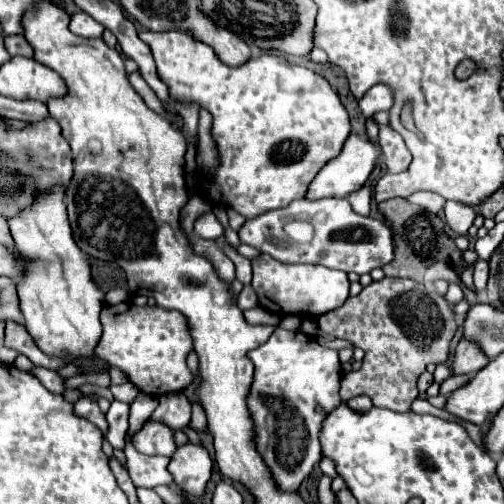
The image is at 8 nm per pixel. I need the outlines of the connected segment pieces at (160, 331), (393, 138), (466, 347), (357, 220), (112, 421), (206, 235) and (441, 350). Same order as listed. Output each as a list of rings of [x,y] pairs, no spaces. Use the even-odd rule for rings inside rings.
[[[133,303],[111,305],[111,309],[105,305],[101,325],[103,335],[95,347],[95,355],[113,367],[119,367],[141,393],[161,397],[185,391],[189,383],[193,383],[193,373],[185,365],[187,353],[193,349],[193,339],[181,313],[149,305],[137,307]]]
[[[381,127],[379,145],[389,173],[401,173],[411,165],[411,153],[403,143],[403,137],[391,127]]]
[[[467,339],[459,341],[457,351],[455,351],[455,363],[453,363],[455,375],[461,375],[461,373],[475,375],[487,363],[489,363],[489,357],[485,355],[485,351],[479,345],[475,345],[473,341],[467,341]]]
[[[299,199],[289,203],[285,209],[269,211],[263,213],[255,219],[247,219],[247,223],[239,229],[239,239],[241,243],[247,243],[255,247],[261,253],[267,253],[275,257],[281,263],[317,263],[329,269],[341,269],[345,273],[371,273],[375,267],[383,267],[393,261],[393,235],[391,229],[385,225],[383,219],[373,219],[373,217],[361,217],[357,215],[347,199],[317,199],[317,201],[307,201]]]
[[[113,401],[111,409],[107,411],[107,421],[109,421],[109,433],[105,435],[107,441],[115,449],[123,449],[125,447],[123,437],[129,429],[129,405],[121,401]]]
[[[209,211],[205,213],[203,217],[199,217],[195,221],[195,231],[193,231],[197,237],[201,239],[217,239],[223,235],[223,225],[217,221],[217,217]]]
[[[411,279],[373,281],[357,297],[349,297],[339,309],[317,317],[321,331],[351,341],[365,351],[363,367],[343,375],[341,399],[369,395],[375,407],[407,413],[419,397],[417,377],[429,363],[443,363],[457,331],[451,305],[431,287]]]

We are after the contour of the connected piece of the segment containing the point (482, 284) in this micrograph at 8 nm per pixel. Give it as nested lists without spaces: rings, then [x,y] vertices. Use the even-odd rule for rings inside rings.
[[[479,259],[475,263],[475,273],[473,273],[473,285],[475,285],[477,293],[481,293],[487,287],[487,275],[489,275],[489,263]]]

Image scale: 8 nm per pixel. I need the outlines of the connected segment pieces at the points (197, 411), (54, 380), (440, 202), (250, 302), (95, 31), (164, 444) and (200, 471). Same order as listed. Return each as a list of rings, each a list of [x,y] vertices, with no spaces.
[[[197,403],[197,405],[193,405],[193,417],[191,417],[189,427],[193,427],[193,429],[207,429],[205,413],[203,413],[203,409],[201,409],[201,405],[199,405],[199,403]]]
[[[35,367],[31,371],[35,377],[41,379],[41,383],[51,391],[51,393],[65,393],[65,379],[57,373],[57,371],[51,371],[51,369],[45,369],[45,367]]]
[[[423,191],[413,193],[407,201],[413,203],[413,205],[421,205],[423,209],[427,209],[427,211],[431,211],[431,213],[437,213],[437,211],[443,209],[443,205],[445,205],[445,199],[439,197],[437,193],[423,193]]]
[[[245,285],[243,287],[243,291],[237,295],[237,303],[239,303],[241,309],[251,309],[251,307],[257,305],[257,295],[253,293],[251,285]]]
[[[79,11],[75,15],[71,15],[71,31],[79,37],[101,37],[103,33],[103,25],[97,23],[91,15]]]
[[[147,423],[133,435],[133,445],[139,453],[173,453],[177,449],[173,431],[161,423]]]
[[[185,443],[181,445],[169,463],[169,471],[173,473],[173,481],[181,487],[187,497],[199,499],[207,481],[211,479],[213,461],[209,451],[203,445]]]

